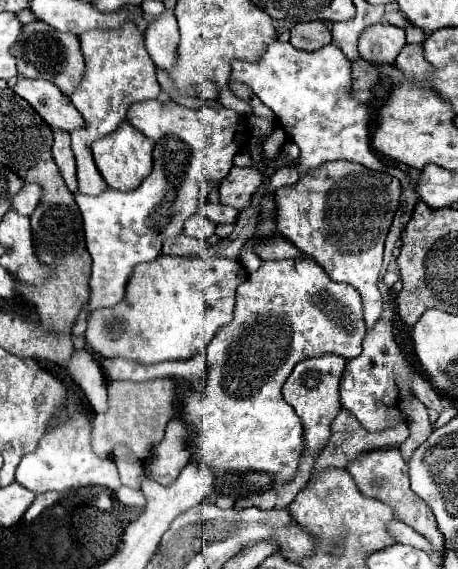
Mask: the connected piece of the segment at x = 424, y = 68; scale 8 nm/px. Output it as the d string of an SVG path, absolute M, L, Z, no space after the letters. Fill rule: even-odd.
M406 44L396 58L396 66L400 66L408 78L424 78L424 74L428 74L428 62L424 62L420 44Z

